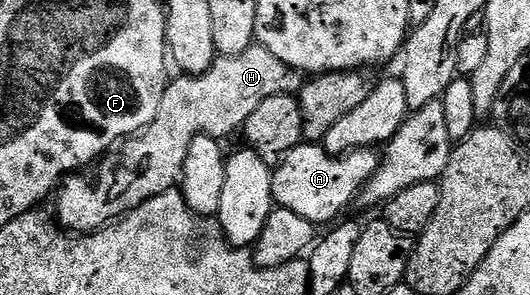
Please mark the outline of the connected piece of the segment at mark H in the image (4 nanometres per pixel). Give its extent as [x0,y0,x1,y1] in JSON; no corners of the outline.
[58,45,306,237]

